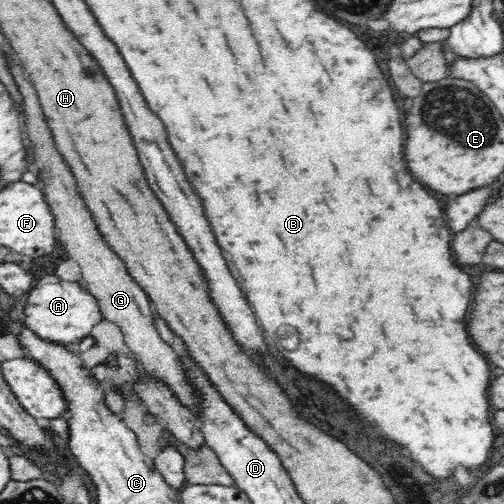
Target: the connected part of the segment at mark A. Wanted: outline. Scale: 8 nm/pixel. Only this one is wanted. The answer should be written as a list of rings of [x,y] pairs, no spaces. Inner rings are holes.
[[[48,275],[36,283],[25,296],[24,323],[38,337],[60,344],[68,349],[76,347],[103,318],[96,297],[83,292],[77,282],[68,282]]]

